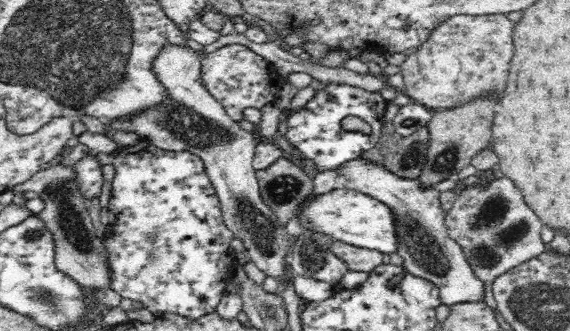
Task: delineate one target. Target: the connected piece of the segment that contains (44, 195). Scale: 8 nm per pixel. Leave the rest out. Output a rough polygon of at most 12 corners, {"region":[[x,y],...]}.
{"region":[[63,162],[23,185],[44,203],[55,267],[77,283],[109,288],[79,172]]}

